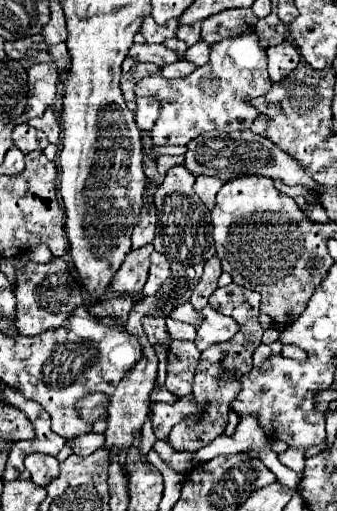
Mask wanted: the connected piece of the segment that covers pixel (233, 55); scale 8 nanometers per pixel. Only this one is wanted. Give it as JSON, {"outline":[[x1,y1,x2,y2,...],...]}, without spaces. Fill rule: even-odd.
{"outline":[[245,33,243,37,215,43,209,63,197,67,195,73,187,75,185,79,165,79,151,75,135,85,137,97,151,95,161,101,161,115,151,129,155,145,187,145,187,141,207,131,229,133,249,129,259,115,251,99,265,95,269,89,271,79,267,75,267,55,255,33]]}

